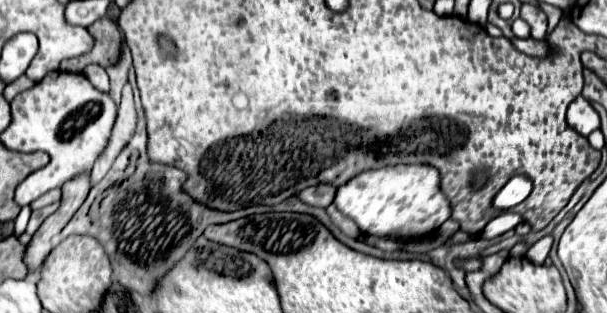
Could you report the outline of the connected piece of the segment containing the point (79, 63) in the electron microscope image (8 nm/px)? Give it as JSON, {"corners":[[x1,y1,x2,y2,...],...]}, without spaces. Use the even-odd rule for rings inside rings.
{"corners":[[103,18,103,20,97,20,95,24,91,24,87,30,95,38,93,50,79,58,65,60,65,64,61,66,63,72,83,72,83,68,87,64,99,64,99,66,107,68,117,60,119,46,121,46,119,28,109,18]]}

